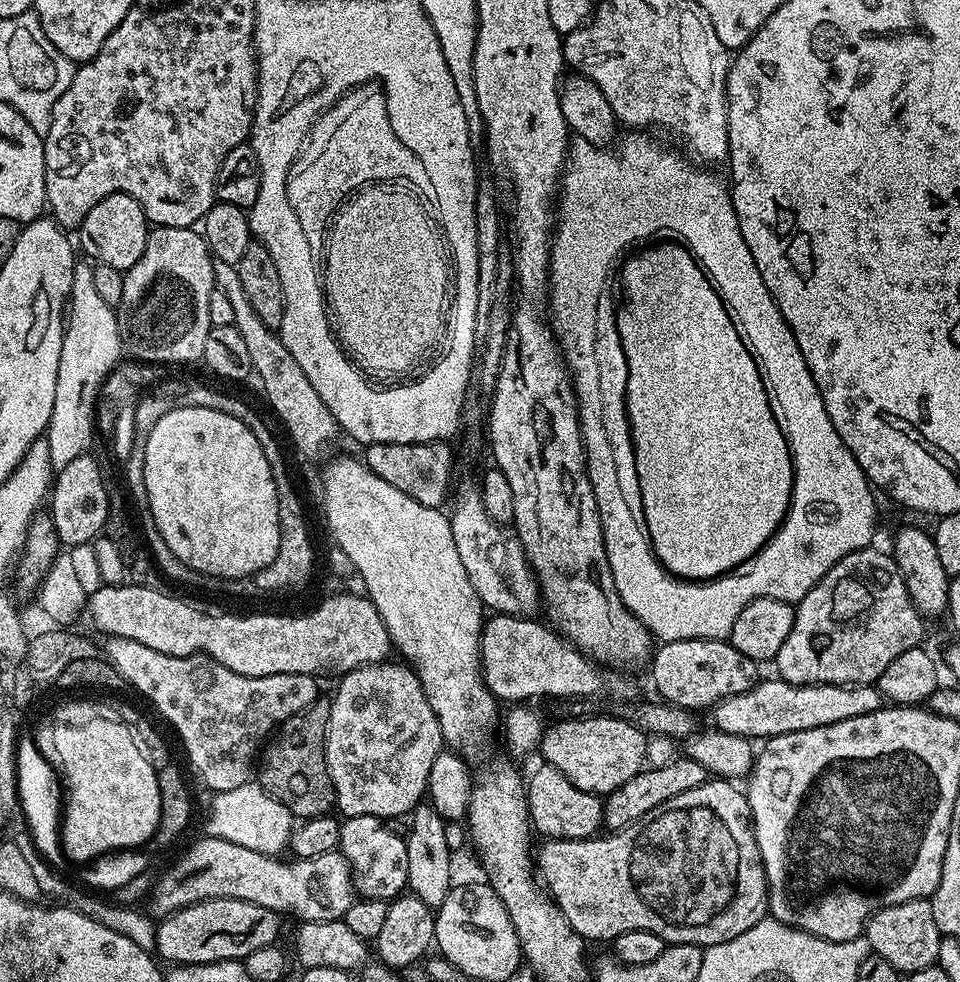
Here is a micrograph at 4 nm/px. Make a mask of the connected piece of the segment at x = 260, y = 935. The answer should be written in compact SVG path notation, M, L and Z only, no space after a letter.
M238 898L203 900L163 917L155 929L154 948L159 959L169 960L167 963L172 966L243 961L244 957L254 954L254 950L262 950L262 946L270 946L281 939L280 920L281 913L254 902L242 902Z

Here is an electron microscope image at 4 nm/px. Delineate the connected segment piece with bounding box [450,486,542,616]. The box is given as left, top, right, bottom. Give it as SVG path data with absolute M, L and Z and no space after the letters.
M472 486L459 492L454 510L450 512L450 522L458 558L485 607L505 615L533 615L542 602L539 581L525 556L520 536L515 529L490 518L479 487Z

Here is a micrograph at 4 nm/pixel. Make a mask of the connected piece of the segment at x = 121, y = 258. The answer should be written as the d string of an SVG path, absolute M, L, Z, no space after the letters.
M127 191L115 192L102 198L102 202L98 202L98 206L94 206L90 214L86 214L78 229L81 244L79 247L82 252L84 247L85 254L89 256L85 257L89 261L114 266L125 273L130 266L134 266L134 262L138 262L138 258L142 258L149 231L150 221L146 218L144 207L128 195Z

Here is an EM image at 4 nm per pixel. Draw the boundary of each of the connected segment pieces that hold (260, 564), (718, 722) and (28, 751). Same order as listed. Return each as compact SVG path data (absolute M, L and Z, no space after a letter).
M182 406L162 414L146 438L146 494L162 542L193 572L218 578L252 578L280 553L278 490L258 438L230 414L206 406Z
M781 678L773 679L761 679L750 690L713 704L710 709L711 727L726 734L767 738L778 734L790 734L794 730L814 730L814 726L846 722L846 718L874 714L886 704L876 684L794 685Z
M28 734L21 735L19 746L16 747L16 765L18 766L17 796L21 813L26 816L26 830L40 851L41 859L47 860L53 867L61 867L66 857L60 845L59 828L62 823L62 785L59 775L55 772L52 764L41 754L39 743Z

